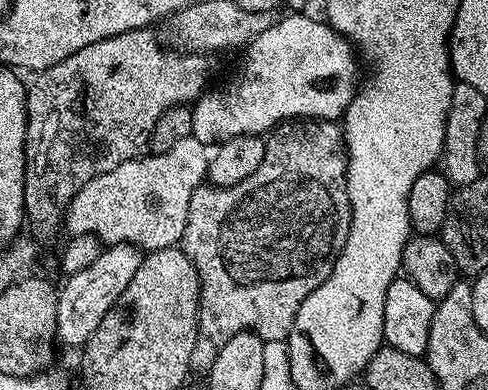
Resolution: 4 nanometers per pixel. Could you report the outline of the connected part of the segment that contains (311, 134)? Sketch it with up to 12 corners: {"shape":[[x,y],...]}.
{"shape":[[285,120],[197,186],[193,367],[283,343],[352,209],[343,129]]}

